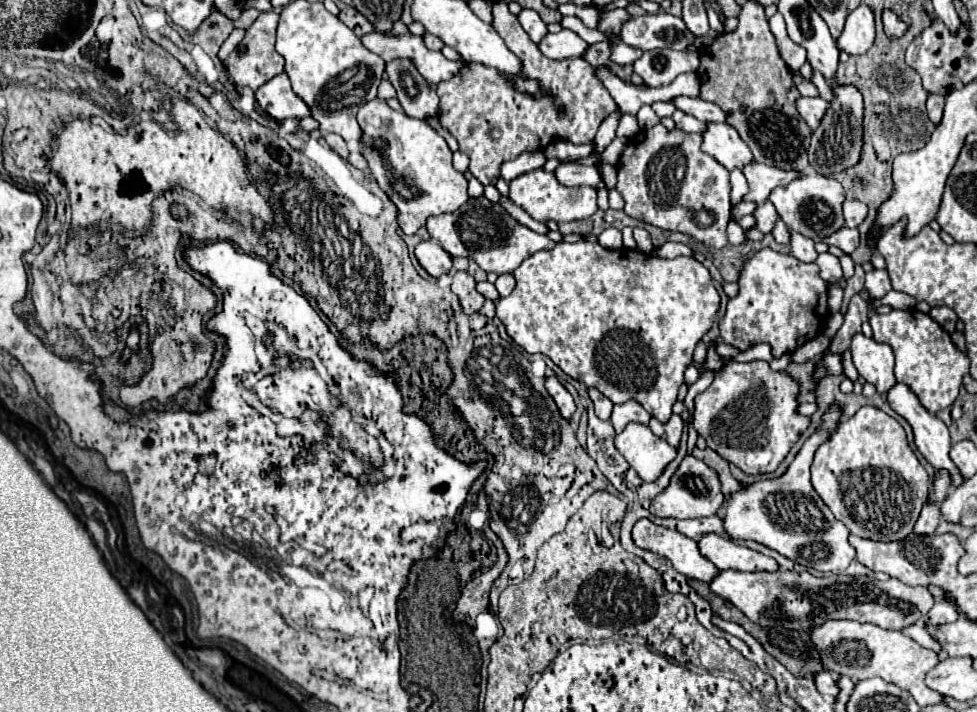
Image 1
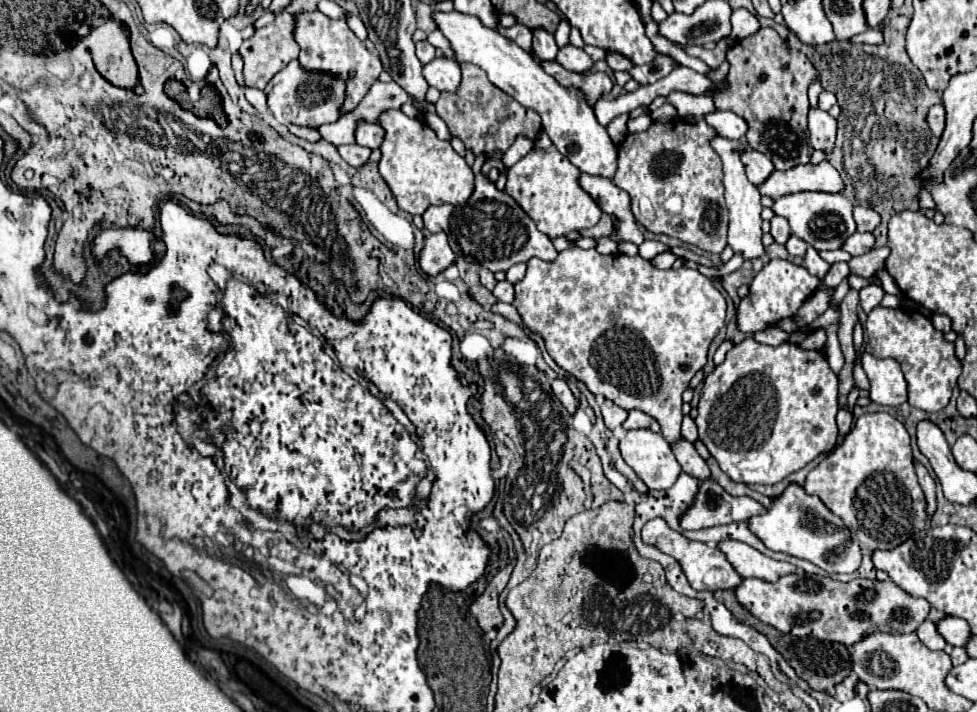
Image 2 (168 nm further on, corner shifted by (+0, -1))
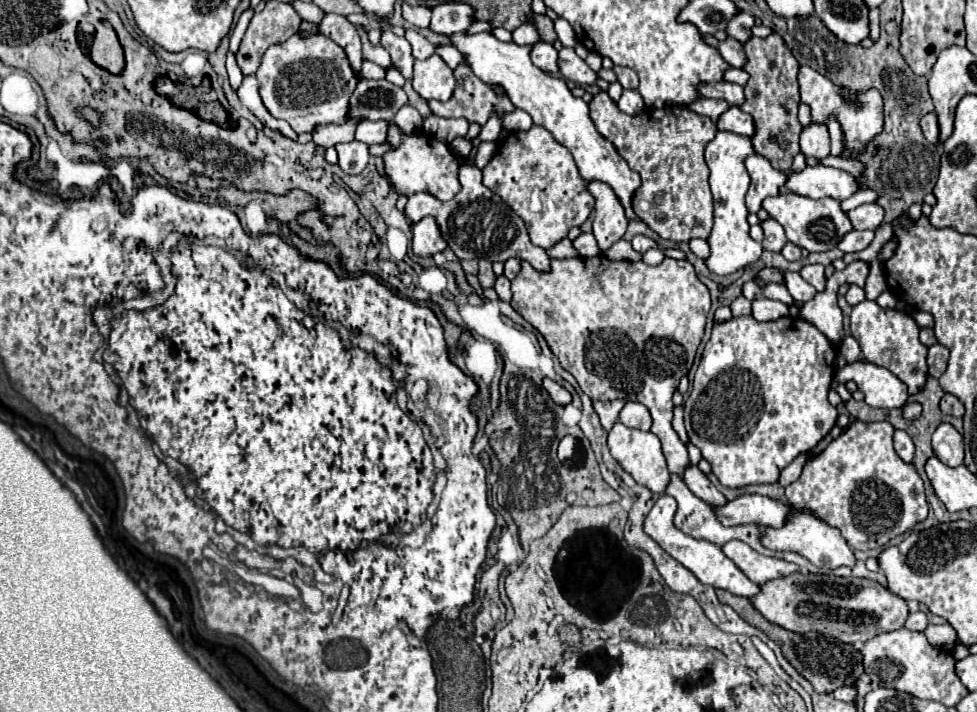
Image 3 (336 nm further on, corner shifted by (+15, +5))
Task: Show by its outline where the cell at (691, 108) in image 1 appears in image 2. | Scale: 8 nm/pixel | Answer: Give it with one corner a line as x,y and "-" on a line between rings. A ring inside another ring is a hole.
715,111
705,115
703,119
725,139
741,139
747,133
747,121
731,111

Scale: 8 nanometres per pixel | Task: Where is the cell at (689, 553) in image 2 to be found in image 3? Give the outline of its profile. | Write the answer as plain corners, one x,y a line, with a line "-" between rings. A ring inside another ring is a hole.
660,495
660,499
654,503
654,507
650,509
650,513
644,519
644,533
648,537
652,537
674,561
678,561
680,565
684,565
700,583
704,585
712,585
718,589
726,589
732,591
734,595
740,597
752,597
758,591
758,585
752,583
724,553
718,545
708,543
708,541
698,541
692,539
690,535
684,535
682,531
678,531
672,523
672,515
676,511
676,501
668,495

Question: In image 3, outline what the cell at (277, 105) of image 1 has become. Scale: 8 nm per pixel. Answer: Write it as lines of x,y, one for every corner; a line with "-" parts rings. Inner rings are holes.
292,35
284,45
268,47
256,79
264,107
272,117
288,121
296,133
312,131
322,123
344,123
348,99
358,83
344,49
324,35
314,35
312,39
-
332,75
336,75
336,83
328,83

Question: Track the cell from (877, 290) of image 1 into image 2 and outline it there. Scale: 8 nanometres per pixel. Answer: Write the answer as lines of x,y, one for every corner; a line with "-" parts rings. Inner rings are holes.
869,285
869,287
861,289
861,291
859,291
859,297
861,297
861,307
863,307
863,311
865,311
865,313
871,313
871,311
881,303
883,295
885,295
885,291
883,291
881,287
877,287
877,285

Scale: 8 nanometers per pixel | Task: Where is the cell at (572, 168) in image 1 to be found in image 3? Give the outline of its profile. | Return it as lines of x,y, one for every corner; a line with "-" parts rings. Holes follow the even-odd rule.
588,181
588,193
596,199
594,207
594,237
598,241
600,251
610,249
616,241
620,241
626,233
628,217
624,207
612,187
600,181

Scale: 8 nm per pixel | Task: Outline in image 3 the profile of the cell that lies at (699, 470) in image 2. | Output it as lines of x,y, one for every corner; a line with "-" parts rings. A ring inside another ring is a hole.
690,463
690,465
684,469
682,479
684,479
684,483
688,485
688,489
690,489
696,497
704,499
706,503
710,503
710,505
726,503
726,497
708,481
708,477
706,477
696,465

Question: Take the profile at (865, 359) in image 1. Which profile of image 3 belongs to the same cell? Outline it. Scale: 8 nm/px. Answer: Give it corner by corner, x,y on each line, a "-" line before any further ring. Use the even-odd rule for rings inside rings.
854,361
846,365
836,373
836,379
842,383
854,381
870,407
902,407
908,399
906,385
892,371
870,361

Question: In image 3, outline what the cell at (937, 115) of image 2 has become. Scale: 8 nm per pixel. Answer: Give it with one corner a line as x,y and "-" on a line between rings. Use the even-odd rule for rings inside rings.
926,113
926,115
920,119
920,127
922,127
924,137
926,137
930,143
938,143
938,119
936,119
934,113

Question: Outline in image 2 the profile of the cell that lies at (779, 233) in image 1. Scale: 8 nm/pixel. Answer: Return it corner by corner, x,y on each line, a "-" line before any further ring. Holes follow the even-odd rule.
791,235
785,247
787,247
787,251
789,251
791,255
799,255
799,257
803,257
803,253
807,251
807,247
809,247
809,245
807,245
805,241
801,241
799,237
795,237
795,235

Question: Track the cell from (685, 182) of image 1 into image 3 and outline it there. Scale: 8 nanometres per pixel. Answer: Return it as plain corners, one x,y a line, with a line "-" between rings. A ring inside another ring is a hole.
606,91
594,95
590,117
600,135
610,141
628,167
640,175
640,187
632,197
632,209
638,219
668,241
680,243
694,237
708,239
714,225
714,203
708,187
710,173
704,161
704,147
718,131
714,121
684,107
668,107
666,117
662,119
656,119
650,109
638,115
626,115
-
658,191
666,193
664,209
654,209
654,195

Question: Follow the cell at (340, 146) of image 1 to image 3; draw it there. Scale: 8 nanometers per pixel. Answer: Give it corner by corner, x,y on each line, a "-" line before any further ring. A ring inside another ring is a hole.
350,141
350,143
338,143
338,165
344,173
348,175
358,175
366,165
368,165
368,145
360,141

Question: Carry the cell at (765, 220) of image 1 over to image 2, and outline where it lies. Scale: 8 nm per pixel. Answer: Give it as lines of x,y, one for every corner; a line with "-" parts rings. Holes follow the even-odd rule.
775,215
775,217
771,219
771,235
773,235
773,239
775,239
779,245
785,245
785,243
787,243
787,237
791,237
791,227
787,225
787,219

